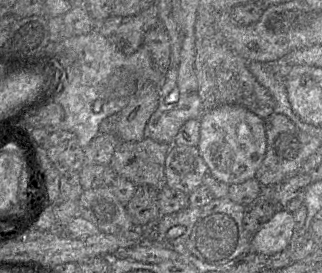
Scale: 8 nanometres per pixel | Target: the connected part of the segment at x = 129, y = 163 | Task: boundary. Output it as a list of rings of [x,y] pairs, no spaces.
[[[149,137],[140,142],[121,141],[112,157],[110,167],[117,176],[136,186],[165,186],[165,163],[171,145]]]

